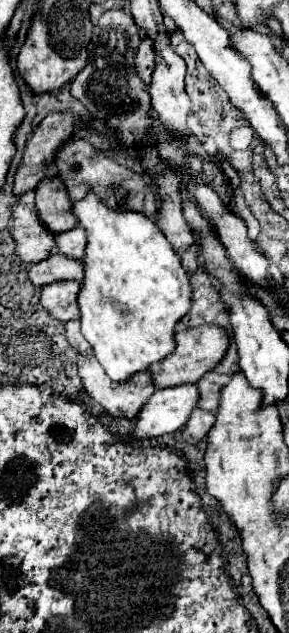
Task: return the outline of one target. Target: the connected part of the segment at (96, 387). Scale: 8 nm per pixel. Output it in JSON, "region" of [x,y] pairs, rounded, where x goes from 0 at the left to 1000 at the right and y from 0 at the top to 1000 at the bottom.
{"region":[[[277,561],[270,580],[298,621],[394,659],[471,662],[478,649],[540,618],[519,586],[464,592],[450,605],[394,605],[339,577],[332,564]]]}

